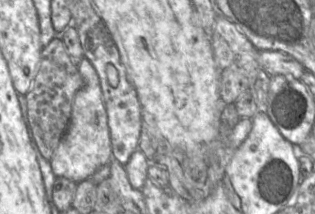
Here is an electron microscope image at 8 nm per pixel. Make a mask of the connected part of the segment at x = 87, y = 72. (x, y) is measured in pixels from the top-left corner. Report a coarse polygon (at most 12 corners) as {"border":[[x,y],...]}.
{"border":[[85,57],[56,177],[88,179],[112,158],[99,77]]}

